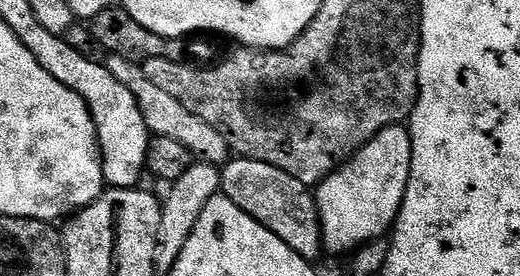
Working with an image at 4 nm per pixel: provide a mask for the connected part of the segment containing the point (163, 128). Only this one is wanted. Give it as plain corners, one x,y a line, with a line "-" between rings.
110,56
105,61
105,65
116,78
116,82
124,82
124,86
128,86
128,90
132,90
132,98
136,98
136,102
140,106
140,114
144,114
144,122
151,134
173,138
175,142
188,146
188,150
195,158
207,164
221,166
231,159
230,143
224,138
224,134
220,134
220,130
216,130
216,126
208,126
208,122
204,122
204,118
192,114
192,110
188,110
166,91
159,90
153,82
148,82
144,70
135,61

